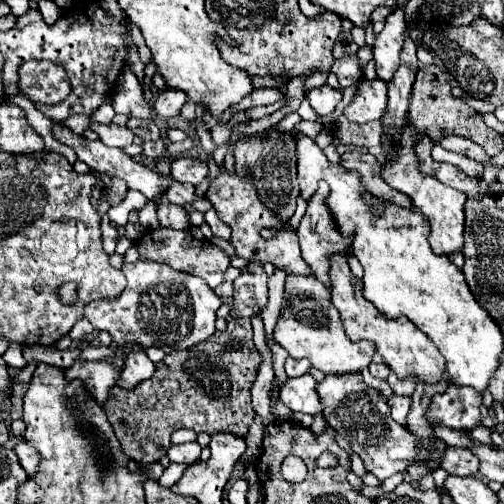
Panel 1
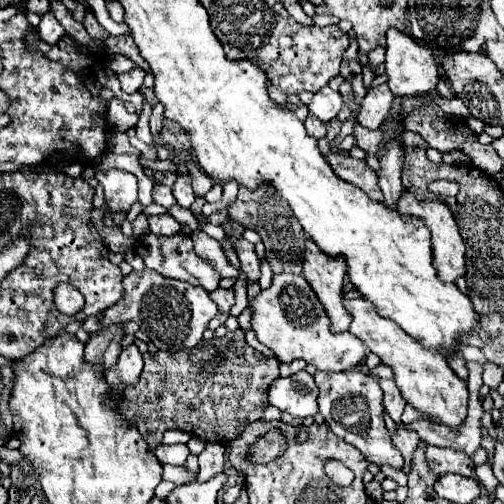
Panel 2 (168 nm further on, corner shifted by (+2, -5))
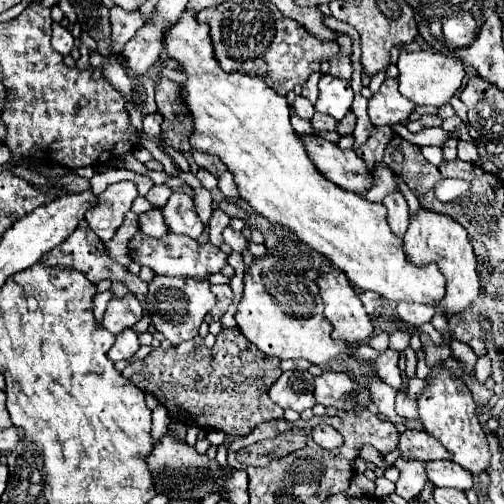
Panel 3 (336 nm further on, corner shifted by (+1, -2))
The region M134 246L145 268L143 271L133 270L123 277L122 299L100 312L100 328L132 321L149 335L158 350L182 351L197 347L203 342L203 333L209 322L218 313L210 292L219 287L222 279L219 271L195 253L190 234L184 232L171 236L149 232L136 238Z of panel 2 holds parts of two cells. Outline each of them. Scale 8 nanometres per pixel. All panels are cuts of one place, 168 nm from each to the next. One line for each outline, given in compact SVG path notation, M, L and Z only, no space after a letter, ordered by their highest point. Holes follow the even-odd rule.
M149 232L136 238L134 246L134 251L143 259L145 268L170 279L177 279L190 285L201 286L208 292L215 291L219 287L219 281L222 279L219 271L214 268L211 262L202 259L195 253L190 234L180 232L176 235L161 236Z
M148 268L131 271L127 277L123 277L122 284L122 299L100 312L100 328L109 328L112 324L123 324L126 321L135 322L141 331L149 335L158 350L182 351L197 347L203 342L203 333L209 322L218 313L216 303L205 288L170 279Z

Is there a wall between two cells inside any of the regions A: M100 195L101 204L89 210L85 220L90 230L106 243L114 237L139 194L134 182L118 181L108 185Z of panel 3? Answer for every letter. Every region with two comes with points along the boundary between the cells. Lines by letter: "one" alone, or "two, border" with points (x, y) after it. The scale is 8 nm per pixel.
A: one

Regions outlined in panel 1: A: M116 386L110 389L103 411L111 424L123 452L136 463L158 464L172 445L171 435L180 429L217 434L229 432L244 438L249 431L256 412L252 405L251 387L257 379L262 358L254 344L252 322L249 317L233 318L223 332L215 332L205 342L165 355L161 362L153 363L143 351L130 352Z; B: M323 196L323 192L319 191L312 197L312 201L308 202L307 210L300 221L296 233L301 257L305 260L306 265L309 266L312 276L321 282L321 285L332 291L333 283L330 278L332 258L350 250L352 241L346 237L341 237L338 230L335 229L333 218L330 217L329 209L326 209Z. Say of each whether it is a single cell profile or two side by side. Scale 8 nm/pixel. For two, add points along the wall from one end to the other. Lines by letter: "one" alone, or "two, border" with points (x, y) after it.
A: two, border (155, 364), (154, 372), (132, 388), (127, 389), (118, 384), (116, 385)
B: one

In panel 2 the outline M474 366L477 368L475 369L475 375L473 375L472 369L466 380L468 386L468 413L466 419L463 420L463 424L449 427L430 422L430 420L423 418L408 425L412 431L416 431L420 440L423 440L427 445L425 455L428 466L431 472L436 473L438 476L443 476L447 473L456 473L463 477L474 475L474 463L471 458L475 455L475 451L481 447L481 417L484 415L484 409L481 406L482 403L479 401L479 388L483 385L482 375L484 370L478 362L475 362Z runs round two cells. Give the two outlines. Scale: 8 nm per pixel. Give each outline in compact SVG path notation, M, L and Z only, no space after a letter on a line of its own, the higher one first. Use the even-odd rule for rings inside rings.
M475 362L474 366L477 368L475 369L475 375L473 375L472 369L466 380L468 386L468 413L466 419L463 420L463 424L449 427L423 418L408 425L412 431L416 431L420 440L423 440L426 445L461 451L470 458L481 447L481 417L484 415L484 409L481 406L481 401L479 401L479 388L483 385L482 375L484 370L478 362Z
M427 445L425 455L431 472L438 476L447 473L456 473L463 477L474 475L473 461L461 451Z

